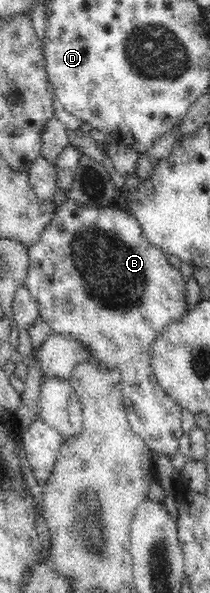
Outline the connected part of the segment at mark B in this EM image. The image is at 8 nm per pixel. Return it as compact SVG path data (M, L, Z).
M67 199L63 202L41 234L39 241L28 249L28 258L30 264L26 275L24 285L32 293L32 296L39 304L40 318L49 325L52 333L65 334L71 336L85 346L89 350L91 358L101 365L106 371L118 371L122 386L123 402L126 411L126 419L130 424L130 429L145 442L151 451L155 453L164 453L172 457L178 453L179 441L183 435L182 431L182 413L183 410L159 384L157 376L155 376L155 368L153 368L153 354L151 348L155 340L168 328L169 324L177 323L182 320L182 317L189 311L186 300L186 282L179 272L179 269L169 264L163 249L153 245L149 238L143 233L143 228L140 226L138 219L125 208L118 209L114 206L109 207L85 207L76 201Z

